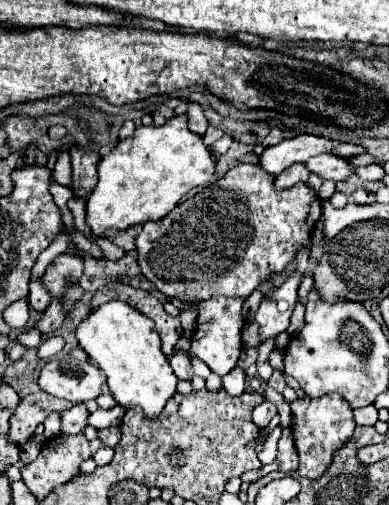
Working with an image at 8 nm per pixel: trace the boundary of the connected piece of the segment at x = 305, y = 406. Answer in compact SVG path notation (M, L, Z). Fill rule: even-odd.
M333 393L321 399L307 399L307 397L295 399L291 403L291 413L293 413L291 431L295 439L295 449L299 455L297 473L307 479L317 479L329 469L333 461L333 453L339 451L349 441L349 437L353 437L353 427L355 427L353 411L349 403L341 399L341 395Z

